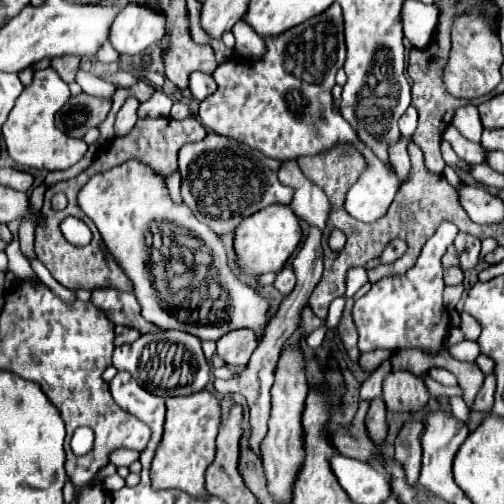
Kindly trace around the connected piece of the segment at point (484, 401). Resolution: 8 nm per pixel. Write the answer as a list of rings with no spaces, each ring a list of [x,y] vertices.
[[[489,374],[485,376],[485,384],[481,388],[481,392],[477,394],[475,398],[475,404],[473,404],[473,412],[479,410],[479,412],[491,412],[493,408],[493,394],[495,394],[495,374]]]

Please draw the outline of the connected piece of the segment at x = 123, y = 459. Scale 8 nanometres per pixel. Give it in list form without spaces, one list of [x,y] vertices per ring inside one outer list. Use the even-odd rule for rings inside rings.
[[[115,450],[111,452],[111,464],[129,467],[135,460],[139,460],[137,450]]]

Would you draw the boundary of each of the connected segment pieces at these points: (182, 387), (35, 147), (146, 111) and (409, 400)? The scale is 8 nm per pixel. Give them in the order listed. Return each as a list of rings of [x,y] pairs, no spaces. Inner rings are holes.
[[[165,330],[159,334],[139,336],[133,344],[117,346],[113,352],[113,366],[131,372],[137,382],[157,396],[187,396],[207,386],[209,364],[201,350],[201,340],[181,330]]]
[[[45,68],[35,72],[33,84],[27,86],[17,98],[7,122],[3,124],[3,140],[7,144],[7,152],[17,164],[45,170],[67,170],[85,156],[87,144],[81,138],[67,136],[55,126],[55,114],[67,100],[69,86],[57,78],[55,70]]]
[[[155,90],[147,102],[139,104],[137,116],[139,119],[169,117],[169,110],[171,110],[171,98]]]
[[[389,372],[383,380],[383,400],[389,410],[415,414],[427,406],[429,396],[423,378],[411,372]]]

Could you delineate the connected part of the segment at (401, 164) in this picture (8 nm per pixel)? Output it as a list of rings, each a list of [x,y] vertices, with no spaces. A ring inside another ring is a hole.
[[[399,136],[399,142],[389,146],[389,162],[395,166],[395,172],[399,176],[399,180],[403,182],[409,174],[409,154],[407,154],[407,144],[409,144],[409,138],[405,136]]]

